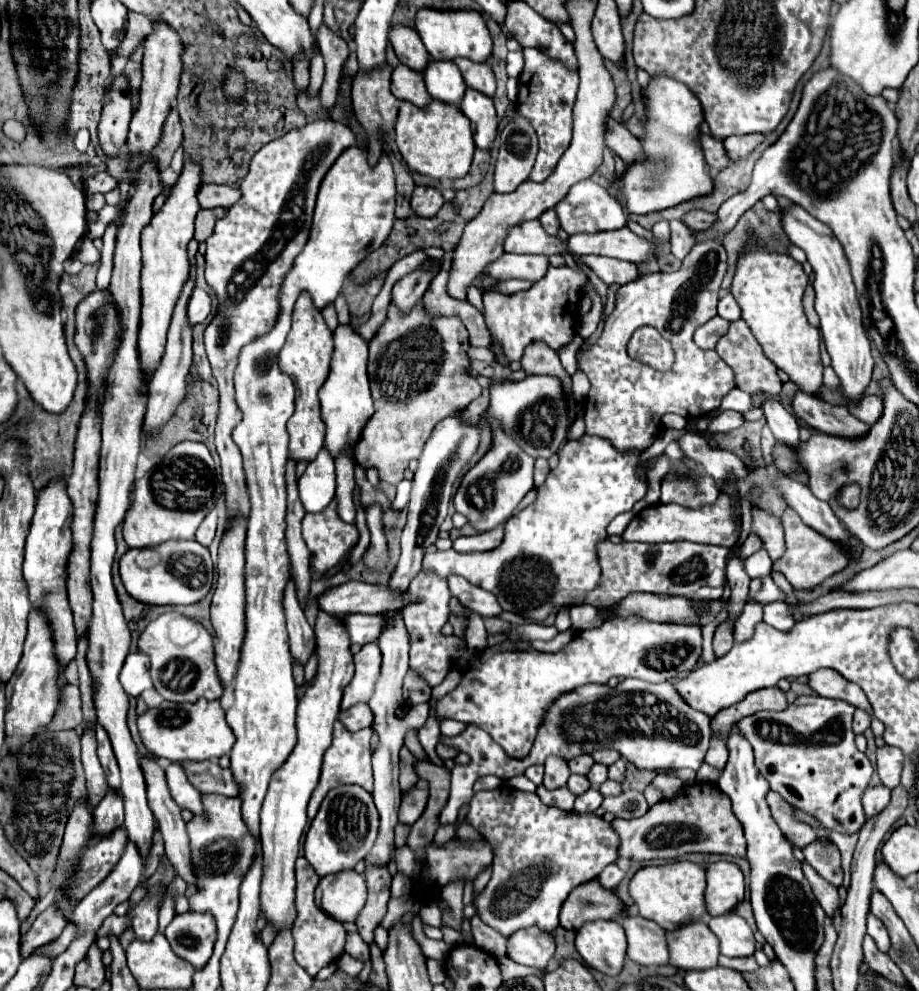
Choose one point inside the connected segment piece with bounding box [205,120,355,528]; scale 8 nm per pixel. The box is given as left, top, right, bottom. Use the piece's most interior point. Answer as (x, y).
(254, 245)

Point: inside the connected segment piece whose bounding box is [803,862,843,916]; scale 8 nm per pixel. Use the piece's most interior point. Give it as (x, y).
(826, 895)

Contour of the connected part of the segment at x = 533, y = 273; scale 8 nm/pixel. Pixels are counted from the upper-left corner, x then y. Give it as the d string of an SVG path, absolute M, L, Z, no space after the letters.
M503 254L497 262L487 266L487 274L493 278L509 280L509 278L523 278L537 282L547 274L549 258L543 254Z

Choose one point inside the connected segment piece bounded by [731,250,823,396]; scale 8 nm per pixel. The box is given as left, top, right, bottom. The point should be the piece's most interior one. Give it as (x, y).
(768, 288)

